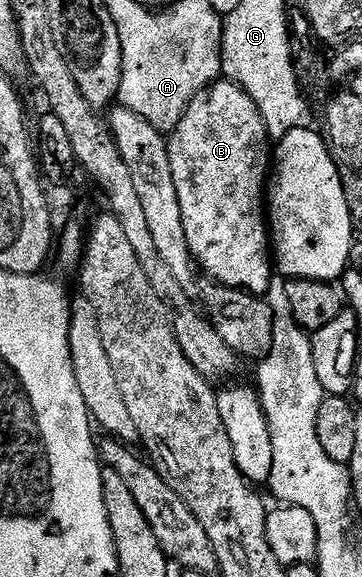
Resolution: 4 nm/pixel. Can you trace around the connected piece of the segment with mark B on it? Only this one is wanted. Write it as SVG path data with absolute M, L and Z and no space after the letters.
M216 80L189 102L176 128L169 133L167 149L169 166L173 166L173 182L177 186L177 202L181 202L181 222L185 222L185 238L189 238L195 264L202 271L204 268L216 284L241 288L252 294L266 293L273 279L269 220L265 215L265 185L273 164L273 144L253 98L231 80Z

